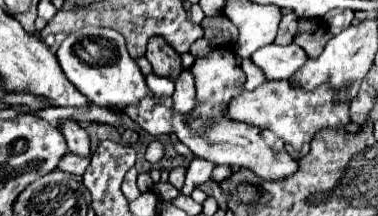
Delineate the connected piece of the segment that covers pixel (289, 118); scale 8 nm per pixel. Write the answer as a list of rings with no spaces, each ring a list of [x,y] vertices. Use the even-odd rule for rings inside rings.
[[[276,80],[276,82],[264,82],[256,90],[242,92],[236,98],[232,98],[228,108],[224,110],[224,116],[234,122],[246,122],[250,126],[268,128],[274,134],[280,134],[284,142],[300,150],[302,144],[310,142],[318,130],[344,128],[350,122],[348,110],[350,110],[348,102],[334,104],[334,90],[330,86],[320,86],[320,90],[306,92],[296,90],[296,86],[292,86],[288,80]]]

